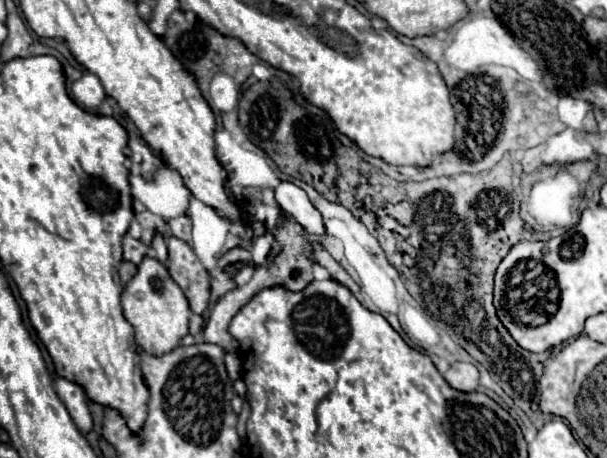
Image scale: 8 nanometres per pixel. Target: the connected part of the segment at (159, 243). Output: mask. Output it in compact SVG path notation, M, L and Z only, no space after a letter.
M155 236L151 248L155 250L155 258L157 258L161 264L165 264L165 262L167 262L167 244L165 244L165 238L163 238L163 236Z

